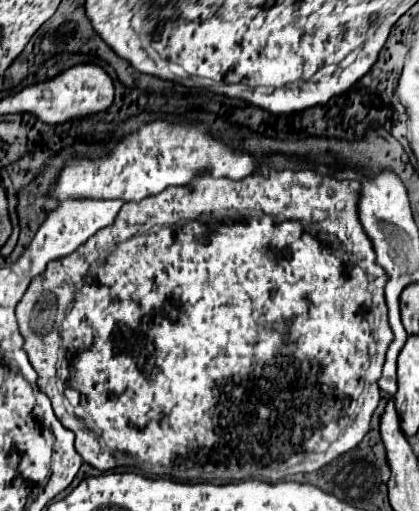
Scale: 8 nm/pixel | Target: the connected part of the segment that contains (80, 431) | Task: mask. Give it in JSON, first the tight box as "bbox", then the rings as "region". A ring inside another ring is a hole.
{"bbox":[17,166,393,482],"region":[[[319,166],[317,172],[315,170],[299,170],[299,172],[283,170],[283,172],[271,172],[267,178],[251,176],[241,182],[233,182],[229,178],[211,178],[203,174],[195,178],[193,184],[189,186],[177,186],[177,188],[173,186],[169,190],[163,190],[161,194],[155,194],[153,198],[141,200],[139,204],[135,202],[123,204],[123,208],[119,210],[111,226],[107,226],[105,230],[99,230],[93,238],[81,244],[73,254],[49,262],[45,272],[33,278],[25,296],[17,304],[17,320],[19,320],[19,330],[25,338],[23,350],[27,352],[35,372],[39,374],[37,384],[41,392],[49,396],[55,416],[61,420],[61,424],[75,432],[75,448],[81,454],[81,458],[97,470],[109,470],[117,466],[115,452],[127,452],[137,462],[161,466],[165,474],[171,474],[179,480],[183,478],[199,480],[201,474],[205,474],[209,480],[263,478],[267,482],[277,482],[289,474],[297,474],[297,468],[301,468],[301,472],[319,470],[339,454],[355,448],[361,442],[361,438],[369,432],[371,414],[379,404],[377,380],[381,376],[387,346],[393,340],[391,328],[387,324],[387,306],[383,298],[383,284],[387,274],[383,272],[383,268],[375,264],[371,240],[363,234],[363,226],[357,216],[357,190],[359,190],[357,180],[335,180],[331,172],[323,166]],[[223,208],[235,208],[235,210],[251,208],[251,210],[261,210],[265,214],[249,214],[249,218],[241,218],[241,214],[233,214],[233,210],[223,210]],[[305,222],[319,222],[319,226],[325,232],[337,236],[343,248],[357,258],[363,270],[357,270],[357,266],[349,262],[349,254],[345,254],[345,250],[337,246],[337,238],[329,238],[329,234],[321,234],[317,226],[305,226]],[[315,352],[319,354],[317,370],[309,362],[309,358],[313,358]],[[329,362],[335,364],[335,370],[327,374],[325,368]]]}

